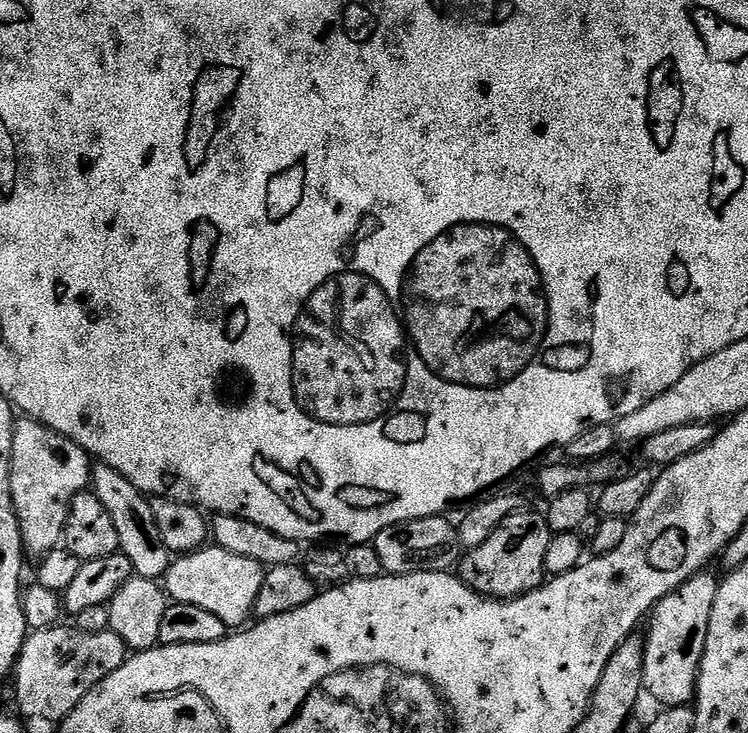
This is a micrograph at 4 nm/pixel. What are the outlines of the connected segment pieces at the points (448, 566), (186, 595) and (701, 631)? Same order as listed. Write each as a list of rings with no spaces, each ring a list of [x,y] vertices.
[[[427,516],[407,520],[405,524],[386,526],[376,535],[374,547],[382,562],[384,572],[390,576],[405,576],[419,572],[446,572],[457,567],[462,555],[460,533],[457,525],[444,516]]]
[[[205,546],[197,552],[177,555],[162,587],[175,603],[202,606],[202,610],[210,610],[210,614],[222,618],[229,630],[236,630],[253,619],[265,571],[264,565],[254,562],[254,558],[241,558],[239,554],[230,554],[230,550]]]
[[[710,571],[697,572],[685,584],[666,594],[647,617],[648,632],[643,633],[642,682],[644,692],[664,708],[691,705],[695,701],[702,650],[706,650],[706,630],[710,630],[710,613],[714,611],[714,598],[718,598],[720,589],[718,576]]]

